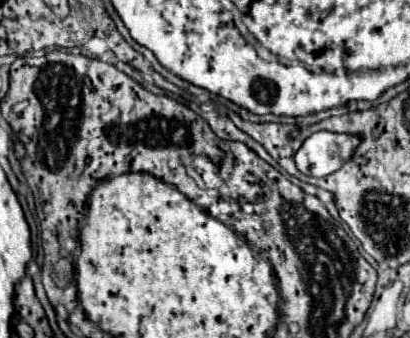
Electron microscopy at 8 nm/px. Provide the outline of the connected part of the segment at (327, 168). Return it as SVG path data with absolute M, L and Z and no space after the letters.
M318 131L310 135L296 153L296 167L304 175L326 177L338 171L358 147L354 135L340 135L330 131Z

